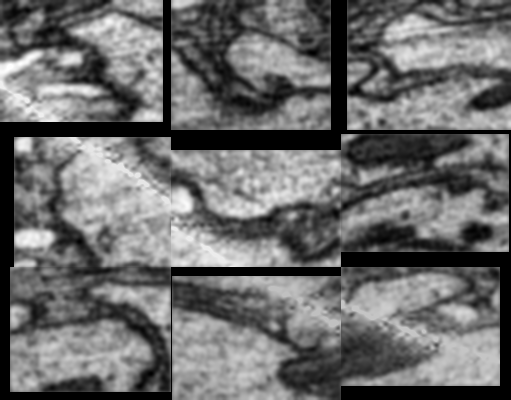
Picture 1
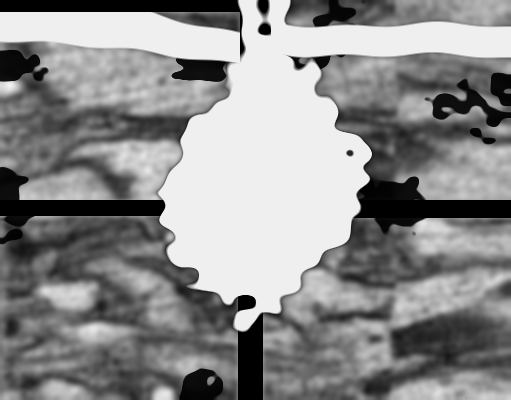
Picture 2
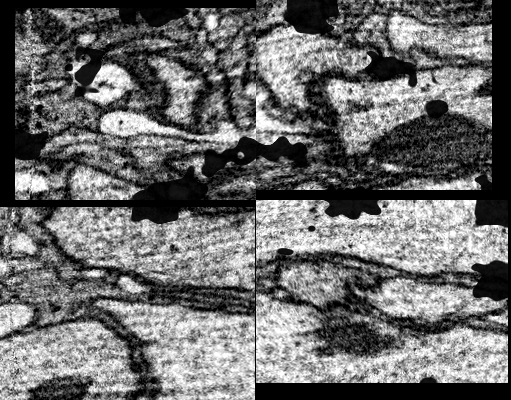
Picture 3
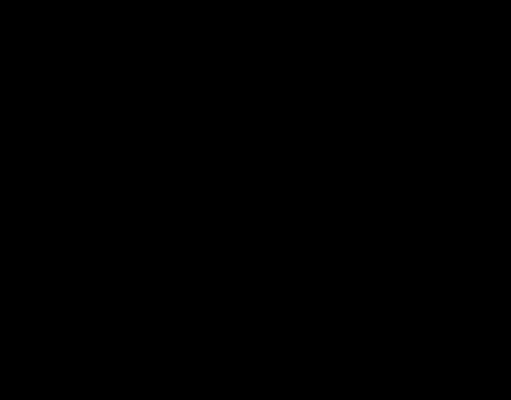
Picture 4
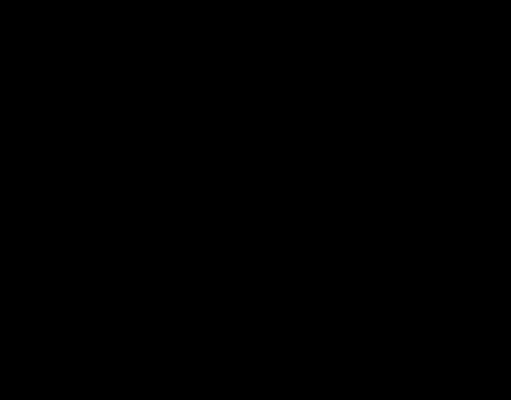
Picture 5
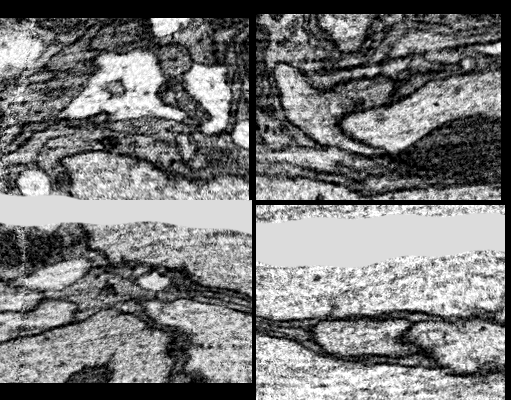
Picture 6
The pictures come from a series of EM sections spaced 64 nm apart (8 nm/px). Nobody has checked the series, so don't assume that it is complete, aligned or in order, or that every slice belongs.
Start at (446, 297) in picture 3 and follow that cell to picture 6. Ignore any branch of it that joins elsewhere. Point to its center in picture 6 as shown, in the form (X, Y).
(459, 346)

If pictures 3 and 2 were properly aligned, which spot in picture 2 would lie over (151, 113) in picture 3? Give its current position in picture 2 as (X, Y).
(132, 320)

